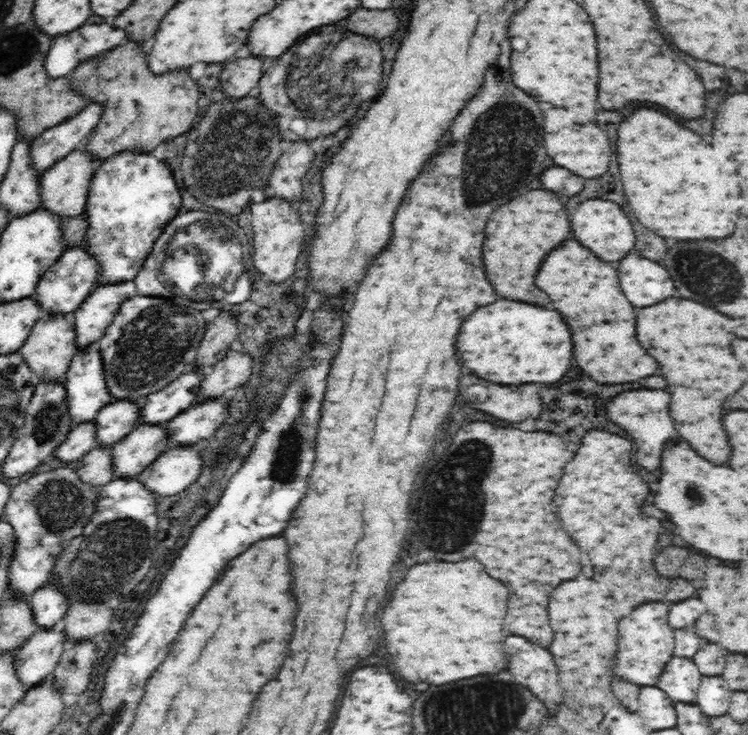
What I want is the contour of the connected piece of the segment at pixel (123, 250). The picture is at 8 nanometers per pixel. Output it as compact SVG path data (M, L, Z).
M124 149L102 162L96 170L85 208L88 226L82 243L86 243L88 251L102 263L99 286L134 281L164 227L182 211L182 195L173 174L166 162L158 159L152 152L143 152L142 149Z

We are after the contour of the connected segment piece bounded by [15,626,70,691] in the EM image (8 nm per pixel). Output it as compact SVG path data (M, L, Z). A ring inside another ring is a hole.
M60 626L40 629L16 652L15 673L26 691L45 676L52 675L70 645Z

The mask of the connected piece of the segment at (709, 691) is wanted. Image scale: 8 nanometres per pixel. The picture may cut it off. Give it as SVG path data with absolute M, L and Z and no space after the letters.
M704 676L696 696L696 704L704 710L704 714L722 716L728 712L728 702L730 702L728 684L720 676Z

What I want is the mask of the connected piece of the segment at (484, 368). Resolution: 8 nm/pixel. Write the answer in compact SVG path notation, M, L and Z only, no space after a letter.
M498 300L468 316L460 348L464 348L464 368L472 368L472 372L484 376L484 380L496 380L496 384L552 384L570 368L572 336L556 310L514 300Z

